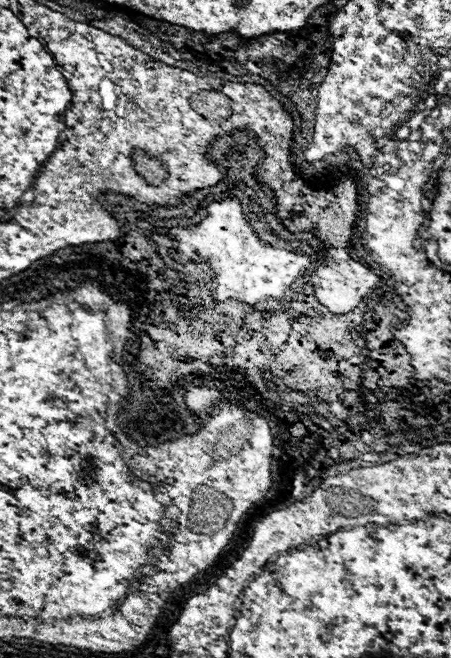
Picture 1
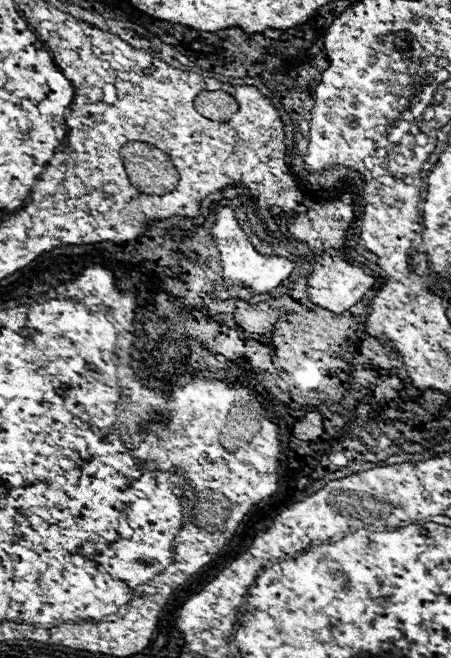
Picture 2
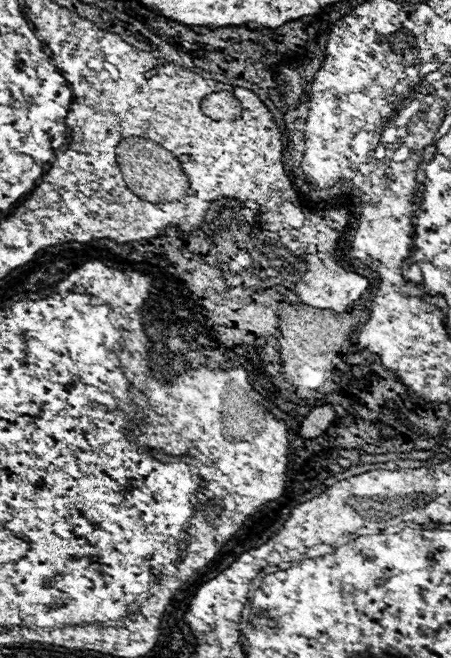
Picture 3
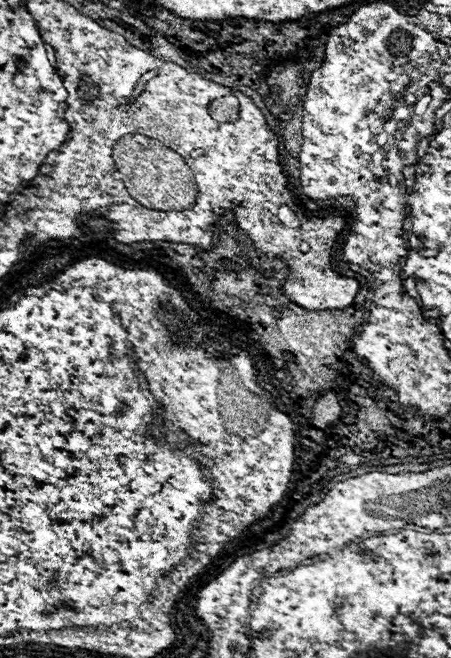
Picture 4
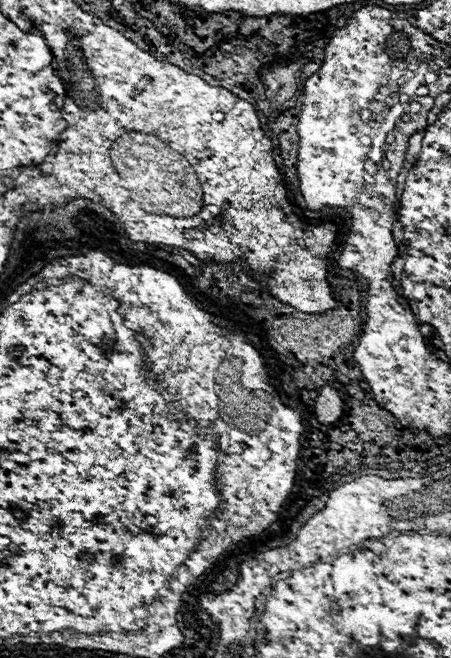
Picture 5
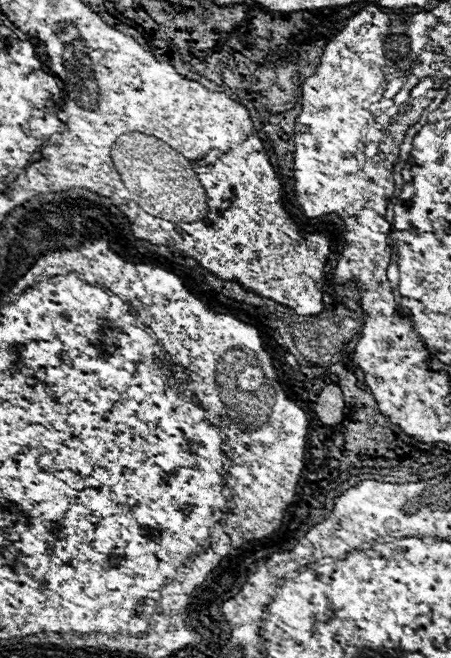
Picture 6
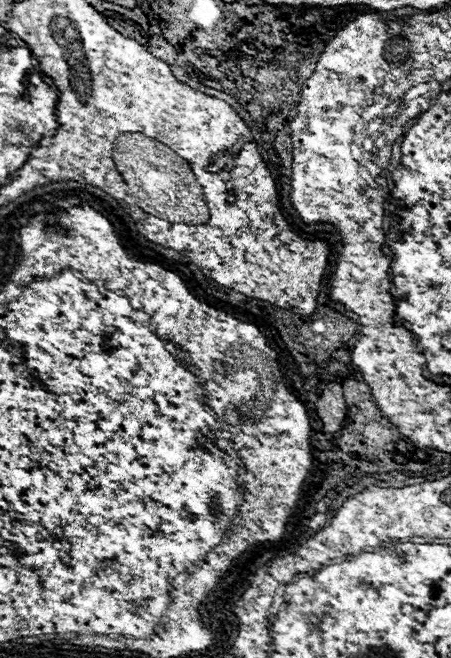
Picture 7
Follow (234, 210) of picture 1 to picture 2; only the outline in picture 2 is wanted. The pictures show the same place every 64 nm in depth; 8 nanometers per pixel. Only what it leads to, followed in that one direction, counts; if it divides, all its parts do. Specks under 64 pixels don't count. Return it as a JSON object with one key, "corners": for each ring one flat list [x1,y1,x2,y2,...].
{"corners":[[216,208,216,222,212,226,212,236,218,240,218,250,220,250,220,258,222,258,222,266,224,266,224,282,226,284,242,282,242,284,252,288,252,294,272,292,298,266,296,262,290,262,290,260,284,260,284,258,266,258,266,256,260,256,252,248,248,236,238,226,238,222,234,218,234,212,230,208]]}

